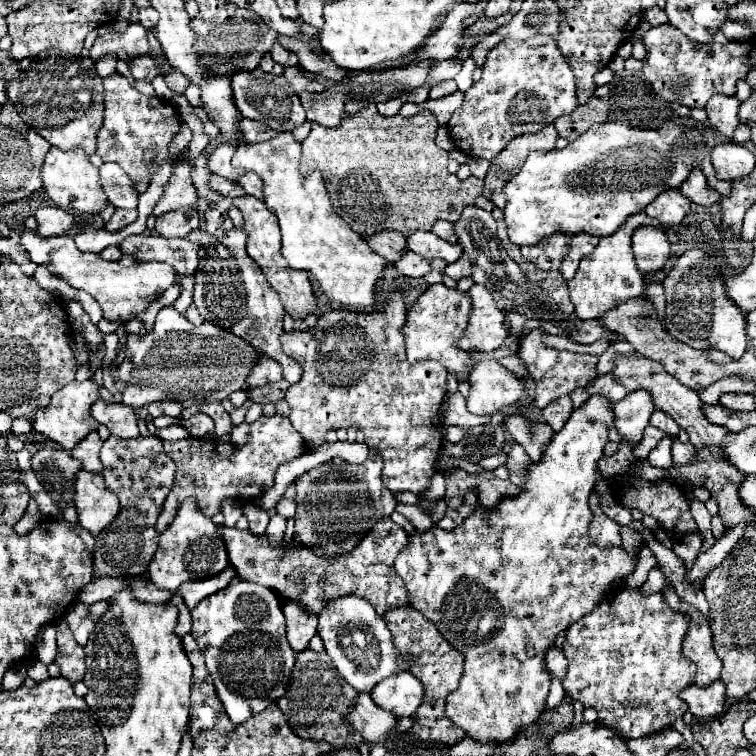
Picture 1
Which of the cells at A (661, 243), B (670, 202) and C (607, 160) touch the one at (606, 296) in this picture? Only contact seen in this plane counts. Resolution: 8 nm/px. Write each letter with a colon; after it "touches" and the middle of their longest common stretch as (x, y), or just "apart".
A: touches (631, 244)
B: touches (652, 218)
C: touches (622, 223)

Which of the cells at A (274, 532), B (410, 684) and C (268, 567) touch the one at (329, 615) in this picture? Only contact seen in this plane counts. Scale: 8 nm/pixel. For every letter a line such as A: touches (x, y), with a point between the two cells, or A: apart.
A: apart
B: touches (388, 676)
C: touches (358, 597)

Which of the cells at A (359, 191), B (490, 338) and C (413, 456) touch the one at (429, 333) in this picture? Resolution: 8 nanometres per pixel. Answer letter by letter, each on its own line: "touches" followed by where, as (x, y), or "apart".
A: apart
B: touches (467, 327)
C: touches (405, 349)

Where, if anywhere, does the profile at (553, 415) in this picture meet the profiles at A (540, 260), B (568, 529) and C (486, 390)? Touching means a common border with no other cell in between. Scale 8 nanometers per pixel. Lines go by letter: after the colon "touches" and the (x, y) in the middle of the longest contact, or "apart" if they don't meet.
A: apart
B: touches (565, 421)
C: apart

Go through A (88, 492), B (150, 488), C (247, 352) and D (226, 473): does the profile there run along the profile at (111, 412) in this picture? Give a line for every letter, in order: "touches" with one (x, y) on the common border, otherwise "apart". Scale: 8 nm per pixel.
A: apart
B: touches (124, 438)
C: touches (128, 405)
D: apart

